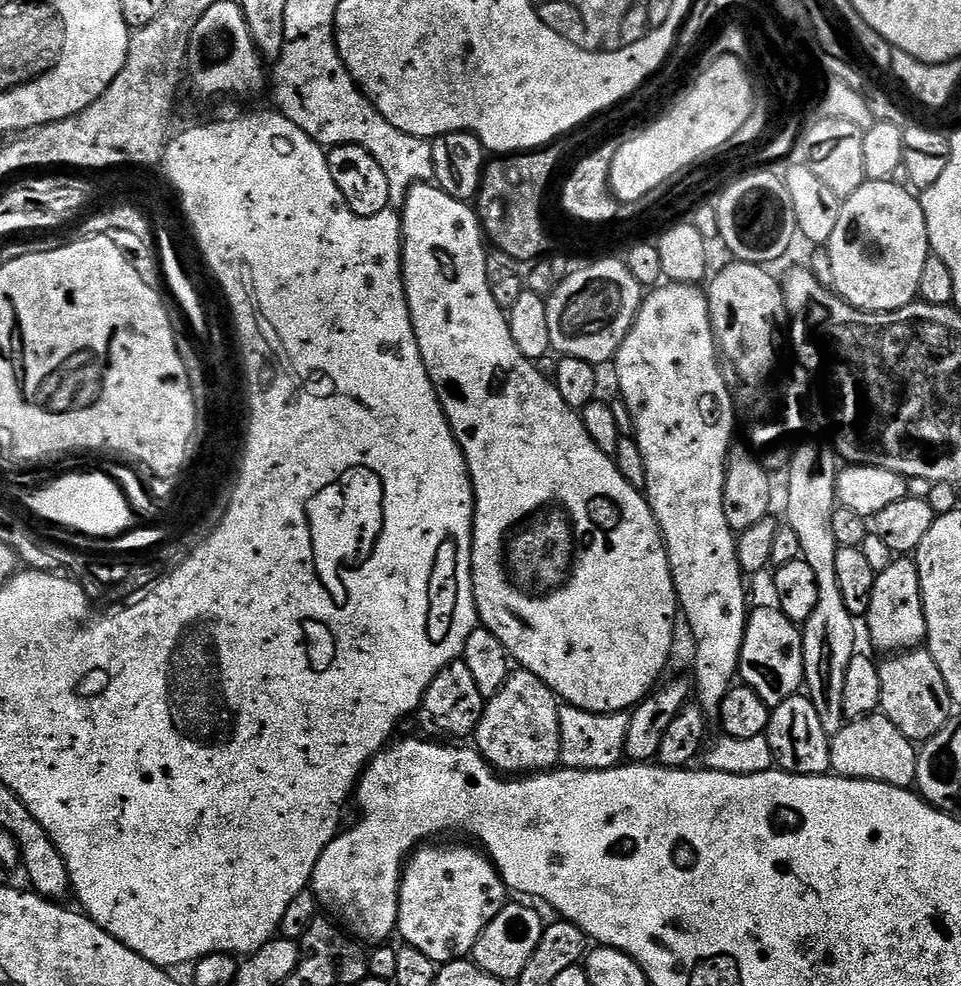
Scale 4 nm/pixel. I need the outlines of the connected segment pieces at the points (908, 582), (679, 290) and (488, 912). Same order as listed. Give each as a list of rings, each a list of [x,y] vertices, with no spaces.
[[[893,559],[886,570],[876,574],[874,598],[870,598],[870,610],[866,617],[872,644],[881,648],[884,654],[895,654],[905,650],[916,650],[928,639],[926,614],[920,593],[920,579],[915,559]]]
[[[671,282],[649,291],[643,297],[634,326],[630,334],[626,334],[614,357],[616,376],[620,379],[618,396],[628,407],[630,418],[633,419],[634,439],[641,450],[648,479],[648,504],[656,515],[660,532],[664,535],[664,544],[668,547],[678,608],[683,623],[684,620],[688,623],[696,639],[694,692],[697,697],[700,695],[698,703],[708,714],[715,713],[722,706],[737,679],[750,611],[748,592],[744,589],[746,573],[736,553],[738,536],[726,522],[724,509],[724,483],[728,474],[728,454],[734,447],[732,435],[736,432],[738,404],[733,389],[731,392],[724,381],[720,360],[722,356],[718,351],[718,338],[712,329],[705,289],[694,284]]]
[[[448,844],[445,848],[432,848],[436,846],[421,846],[412,853],[404,869],[404,875],[400,881],[400,913],[396,919],[398,936],[404,939],[403,943],[414,950],[422,950],[426,958],[430,958],[438,966],[449,964],[451,960],[463,960],[471,953],[472,947],[478,942],[482,930],[492,921],[500,911],[504,909],[506,901],[509,899],[510,890],[504,885],[504,879],[500,877],[500,872],[496,865],[488,859],[487,855],[479,847],[467,848],[464,844]]]

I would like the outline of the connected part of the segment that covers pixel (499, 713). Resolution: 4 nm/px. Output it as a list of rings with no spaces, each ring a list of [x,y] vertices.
[[[523,670],[513,671],[501,689],[485,703],[482,722],[474,733],[475,747],[501,774],[535,774],[555,769],[561,763],[560,707],[556,693],[542,682],[542,678]]]

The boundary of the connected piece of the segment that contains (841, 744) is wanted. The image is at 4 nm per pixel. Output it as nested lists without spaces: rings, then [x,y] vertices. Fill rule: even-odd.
[[[873,714],[870,716],[863,716],[860,720],[848,720],[845,723],[844,729],[836,736],[831,737],[830,743],[832,745],[832,767],[831,771],[838,776],[844,776],[848,780],[869,780],[870,782],[882,782],[889,784],[895,788],[911,789],[916,783],[916,757],[918,755],[918,748],[913,741],[906,738],[906,734],[902,734],[902,730],[898,730],[898,726],[894,726],[894,722],[890,722],[890,718],[886,718],[883,714]]]

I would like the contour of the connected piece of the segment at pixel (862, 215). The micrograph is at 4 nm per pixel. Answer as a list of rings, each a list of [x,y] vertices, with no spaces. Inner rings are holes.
[[[867,179],[840,205],[838,226],[834,226],[834,234],[830,234],[826,245],[828,268],[832,271],[830,284],[841,300],[861,308],[863,312],[893,312],[905,308],[919,297],[918,281],[922,278],[930,249],[922,206],[919,199],[911,194],[908,188],[891,180]]]

